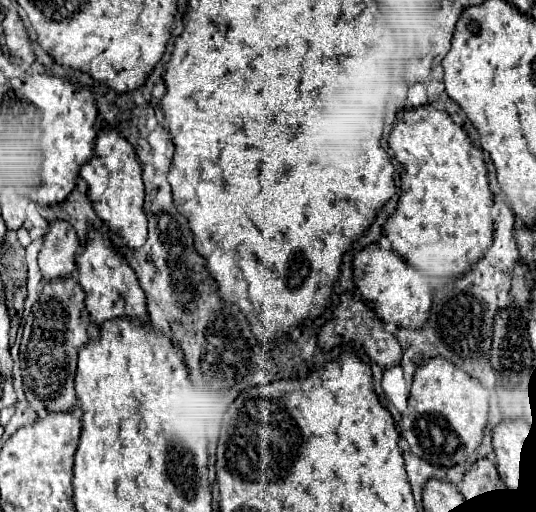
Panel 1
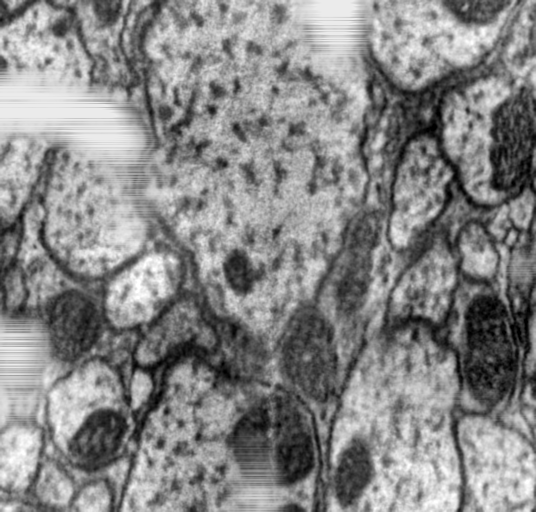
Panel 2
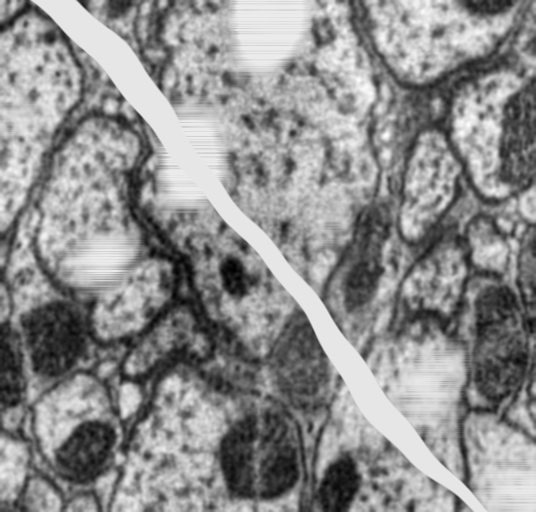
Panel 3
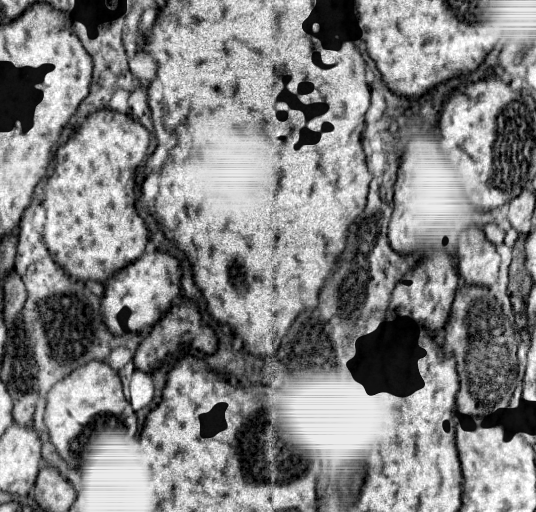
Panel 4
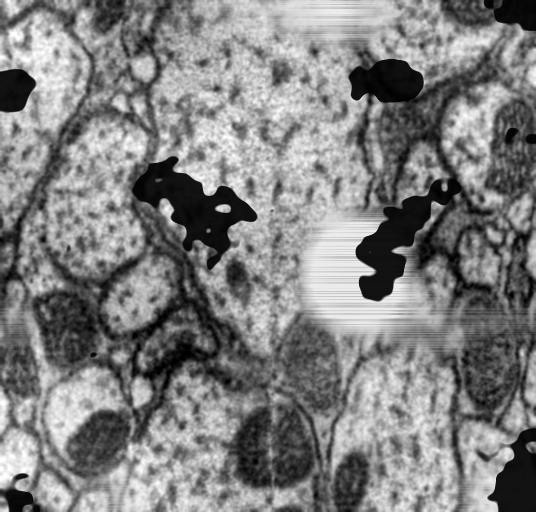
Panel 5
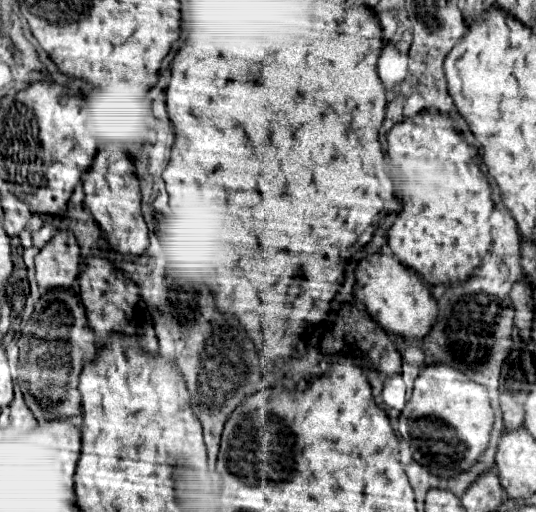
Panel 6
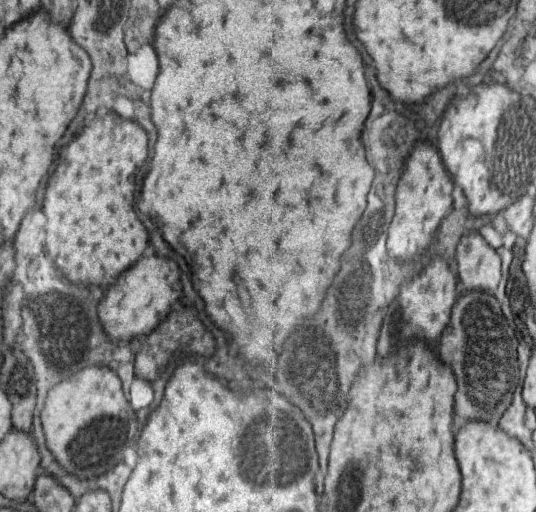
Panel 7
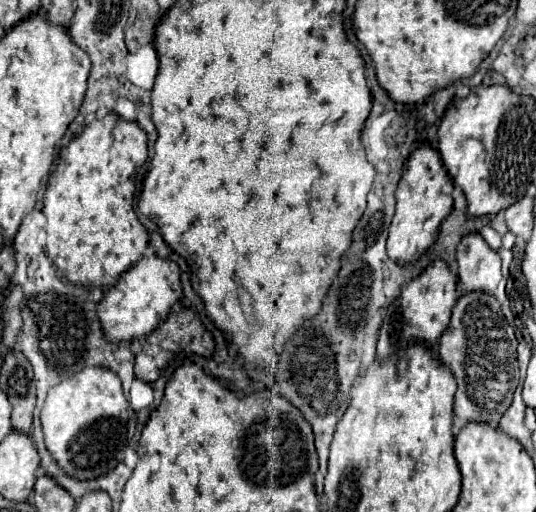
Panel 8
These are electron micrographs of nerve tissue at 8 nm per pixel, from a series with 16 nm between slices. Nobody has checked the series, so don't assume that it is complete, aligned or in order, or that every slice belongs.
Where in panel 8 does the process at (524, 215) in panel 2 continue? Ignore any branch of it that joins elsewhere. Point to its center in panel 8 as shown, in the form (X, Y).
(519, 218)

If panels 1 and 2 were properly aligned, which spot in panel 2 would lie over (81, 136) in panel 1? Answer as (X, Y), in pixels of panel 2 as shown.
(454, 136)

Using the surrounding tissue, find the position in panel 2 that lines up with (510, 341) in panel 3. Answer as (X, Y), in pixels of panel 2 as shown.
(500, 350)

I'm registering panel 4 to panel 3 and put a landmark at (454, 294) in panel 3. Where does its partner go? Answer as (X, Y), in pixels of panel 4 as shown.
(443, 303)

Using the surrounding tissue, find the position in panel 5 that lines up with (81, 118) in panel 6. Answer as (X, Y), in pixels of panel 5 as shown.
(454, 118)

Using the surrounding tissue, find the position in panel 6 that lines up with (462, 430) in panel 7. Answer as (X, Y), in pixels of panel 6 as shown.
(73, 430)

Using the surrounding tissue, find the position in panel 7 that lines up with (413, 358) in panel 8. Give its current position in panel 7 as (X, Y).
(413, 358)

